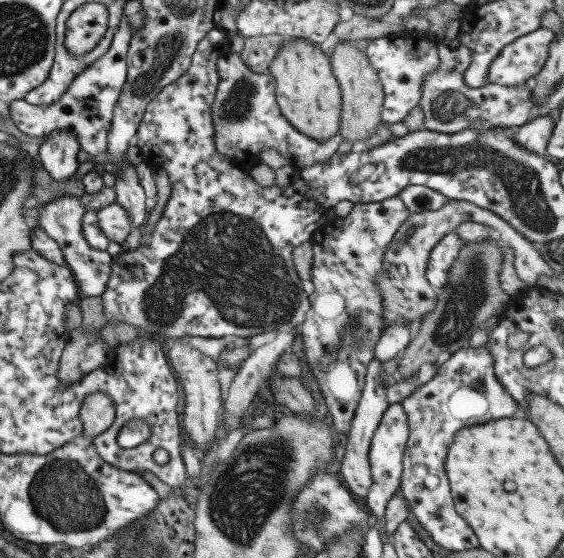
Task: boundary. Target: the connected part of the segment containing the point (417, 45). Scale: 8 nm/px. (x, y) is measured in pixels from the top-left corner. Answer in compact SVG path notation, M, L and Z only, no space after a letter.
M388 35L388 37L380 37L374 39L366 51L364 57L370 65L370 69L376 73L376 79L382 87L384 93L384 105L382 105L382 123L388 125L396 125L396 123L404 123L404 117L418 107L418 101L422 97L422 83L424 79L432 73L438 71L440 67L440 57L438 57L438 45L434 43L434 39L430 35Z

